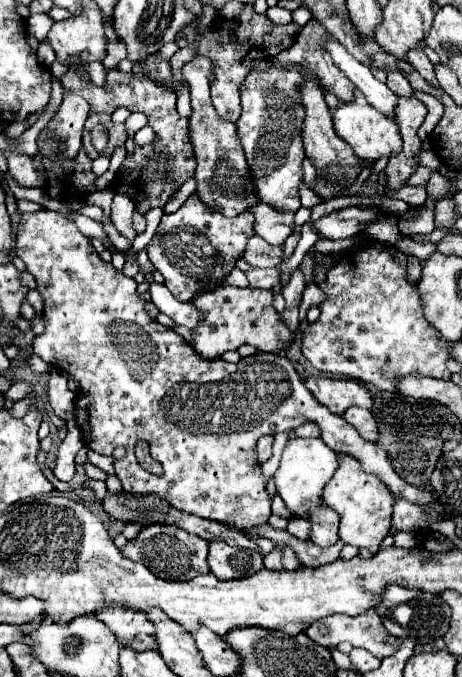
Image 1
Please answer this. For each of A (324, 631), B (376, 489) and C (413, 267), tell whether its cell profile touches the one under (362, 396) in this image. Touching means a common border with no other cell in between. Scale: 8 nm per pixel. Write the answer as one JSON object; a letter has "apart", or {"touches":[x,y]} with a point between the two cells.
{"A":"apart","B":"apart","C":"apart"}

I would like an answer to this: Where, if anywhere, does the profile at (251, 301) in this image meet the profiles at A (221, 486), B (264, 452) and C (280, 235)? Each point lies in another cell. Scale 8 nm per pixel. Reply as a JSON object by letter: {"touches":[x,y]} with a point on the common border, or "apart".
{"A":{"touches":[200,355]},"B":"apart","C":"apart"}

